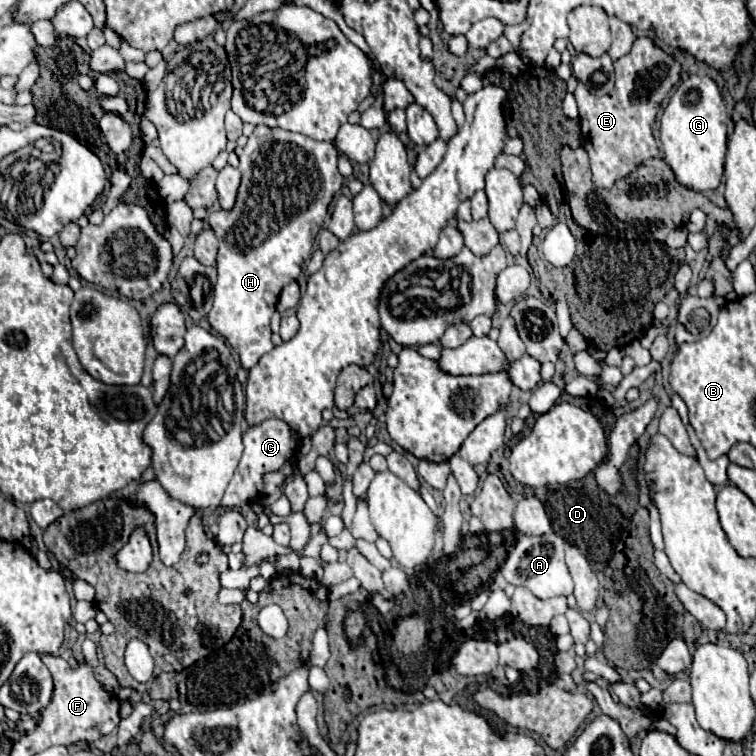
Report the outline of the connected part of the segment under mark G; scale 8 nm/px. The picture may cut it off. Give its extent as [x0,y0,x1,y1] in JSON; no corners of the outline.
[659,75,729,191]

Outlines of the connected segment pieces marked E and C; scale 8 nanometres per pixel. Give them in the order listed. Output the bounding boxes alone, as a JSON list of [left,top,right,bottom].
[[575,37,681,187],[221,419,299,509]]

